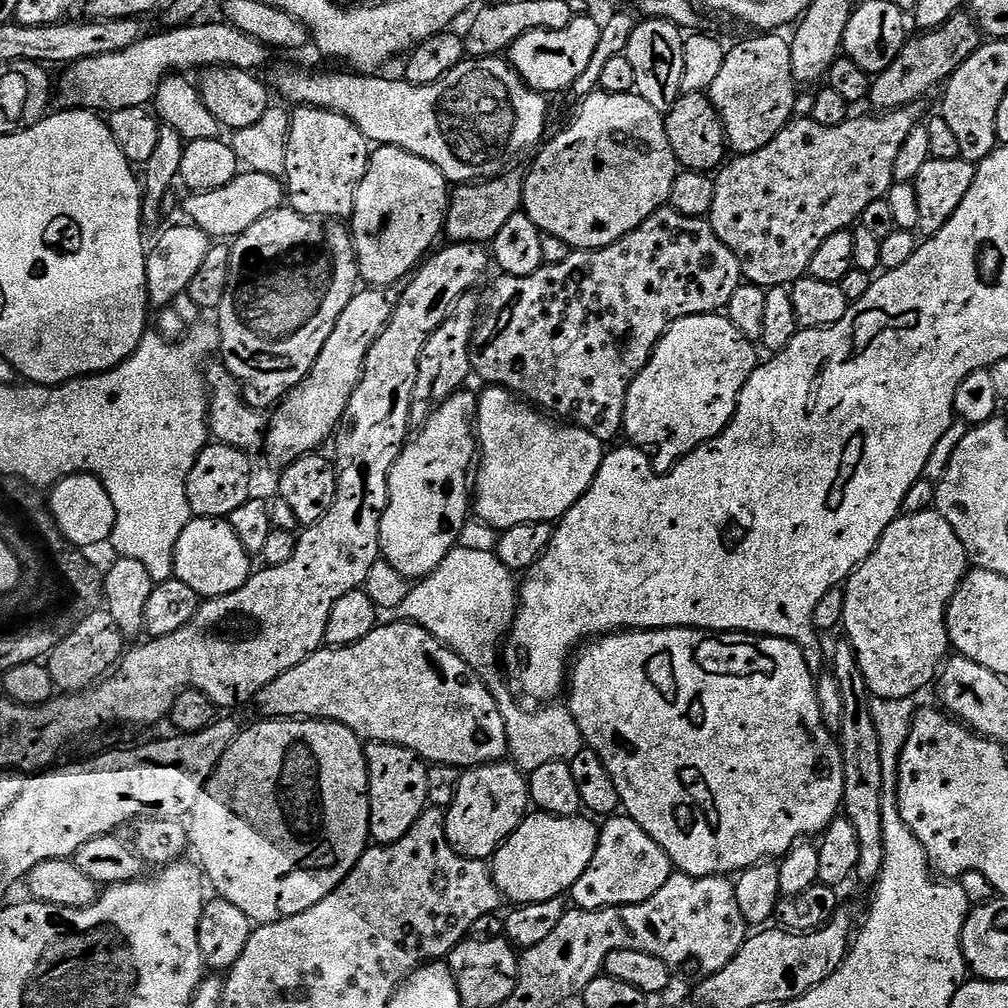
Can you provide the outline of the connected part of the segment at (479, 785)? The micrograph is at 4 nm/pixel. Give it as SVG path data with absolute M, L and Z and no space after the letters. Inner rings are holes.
M511 762L482 764L461 775L454 802L446 809L444 829L453 850L468 860L483 860L496 855L501 844L530 812L528 781Z

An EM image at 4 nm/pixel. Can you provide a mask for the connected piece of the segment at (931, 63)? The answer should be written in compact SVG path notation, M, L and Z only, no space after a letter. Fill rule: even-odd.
M961 10L955 12L942 26L927 29L923 34L907 41L904 49L886 66L886 70L875 73L872 80L870 104L876 110L895 110L915 105L916 100L923 98L927 92L932 92L941 87L953 74L980 49L982 33L976 21L972 19L971 11Z

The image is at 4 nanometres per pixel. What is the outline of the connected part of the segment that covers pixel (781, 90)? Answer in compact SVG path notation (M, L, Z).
M752 34L749 40L744 40L741 44L729 47L724 54L722 70L718 73L718 79L714 81L714 86L706 93L711 100L716 113L724 123L724 135L729 149L733 148L733 153L745 156L754 150L762 150L766 142L770 142L783 130L783 128L793 119L792 111L794 102L798 95L798 85L794 78L794 70L790 66L791 43L784 40L780 34Z

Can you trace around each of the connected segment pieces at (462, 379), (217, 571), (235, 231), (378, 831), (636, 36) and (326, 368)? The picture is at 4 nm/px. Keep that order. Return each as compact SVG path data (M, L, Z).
M472 294L461 296L455 306L452 307L448 317L440 323L430 334L430 338L425 342L424 349L418 362L418 378L414 382L414 394L412 395L412 405L410 406L410 421L413 425L423 426L428 417L440 407L441 403L448 400L455 392L461 391L468 380L468 376L473 375L472 360L468 357L468 350L472 347L472 333L476 331L478 323L478 300Z
M194 518L178 538L172 566L175 579L186 582L201 598L211 598L230 594L248 581L254 571L248 560L250 554L238 542L238 534L234 534L227 519Z
M241 171L226 186L210 192L194 192L187 197L184 212L187 223L194 228L201 228L207 236L216 242L228 242L244 235L250 226L271 212L281 211L286 200L286 188L277 177L270 174Z
M369 743L364 750L364 760L368 764L371 839L377 845L393 844L418 822L428 804L426 774L429 765L397 744Z
M645 19L637 23L634 34L630 34L626 53L630 66L634 70L636 95L646 98L654 110L667 114L682 93L682 46L684 36L681 29L675 28L668 20Z
M364 286L354 298L350 298L350 302L346 302L346 308L342 310L342 314L338 314L338 322L334 322L334 330L331 331L330 338L326 338L322 354L318 354L310 374L280 401L271 413L272 420L270 416L267 421L266 431L262 436L262 452L268 455L270 463L280 464L279 466L293 464L298 457L323 449L320 447L327 440L329 443L333 439L360 381L366 354L390 322L396 309L397 297L390 293L391 291L375 286Z

